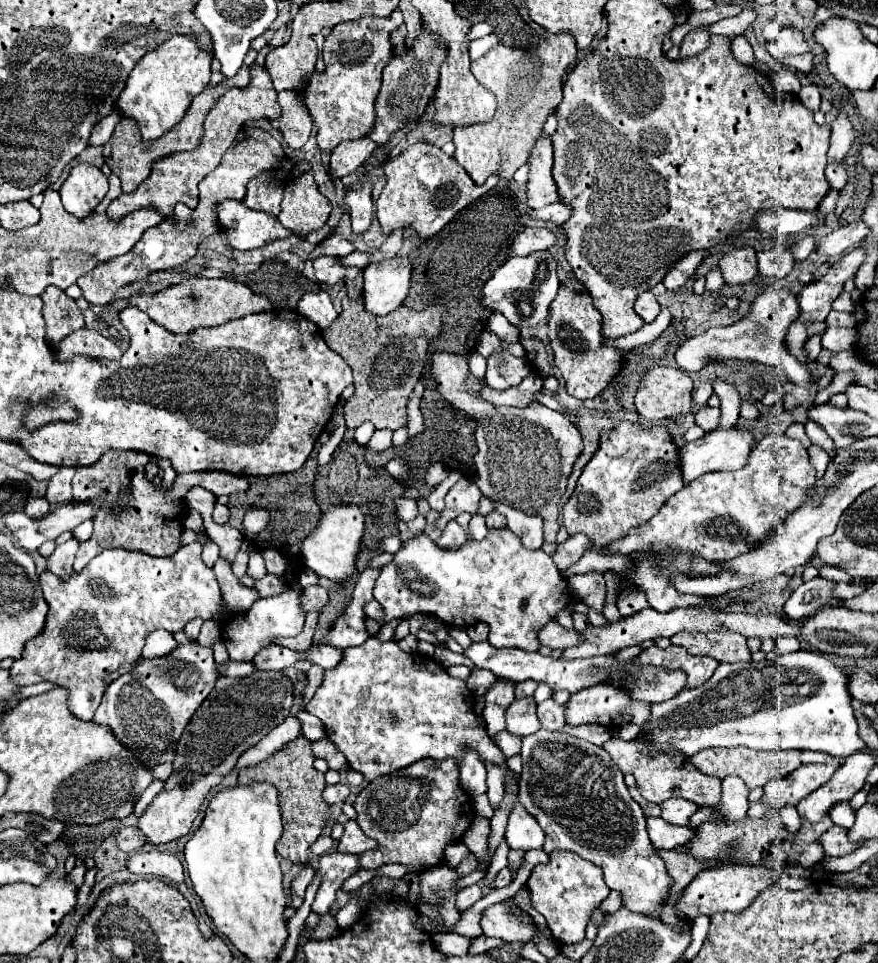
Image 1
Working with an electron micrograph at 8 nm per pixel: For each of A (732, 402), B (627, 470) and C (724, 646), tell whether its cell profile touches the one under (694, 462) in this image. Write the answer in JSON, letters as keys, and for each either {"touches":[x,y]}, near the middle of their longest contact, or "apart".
{"A":{"touches":[728,428]},"B":{"touches":[680,466]},"C":"apart"}

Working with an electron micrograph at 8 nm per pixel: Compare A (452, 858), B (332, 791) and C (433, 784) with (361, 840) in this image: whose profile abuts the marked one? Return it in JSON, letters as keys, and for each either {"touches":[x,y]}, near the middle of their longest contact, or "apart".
{"A":"apart","B":"apart","C":{"touches":[368,836]}}

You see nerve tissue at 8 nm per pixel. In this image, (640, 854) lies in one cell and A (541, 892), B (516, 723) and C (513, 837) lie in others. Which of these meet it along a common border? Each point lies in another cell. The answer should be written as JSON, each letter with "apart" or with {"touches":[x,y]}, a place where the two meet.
{"A":{"touches":[586,860]},"B":{"touches":[533,732]},"C":{"touches":[534,818]}}

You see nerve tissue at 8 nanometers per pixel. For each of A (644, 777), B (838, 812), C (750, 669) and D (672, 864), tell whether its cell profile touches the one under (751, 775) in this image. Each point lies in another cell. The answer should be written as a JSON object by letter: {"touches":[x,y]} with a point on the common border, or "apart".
{"A":{"touches":[702,771]},"B":"apart","C":{"touches":[747,747]},"D":"apart"}

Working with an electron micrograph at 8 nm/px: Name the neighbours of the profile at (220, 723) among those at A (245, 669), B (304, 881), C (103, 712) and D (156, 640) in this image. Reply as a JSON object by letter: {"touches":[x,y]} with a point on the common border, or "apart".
{"A":{"touches":[241,676]},"B":"apart","C":{"touches":[190,718]},"D":"apart"}

